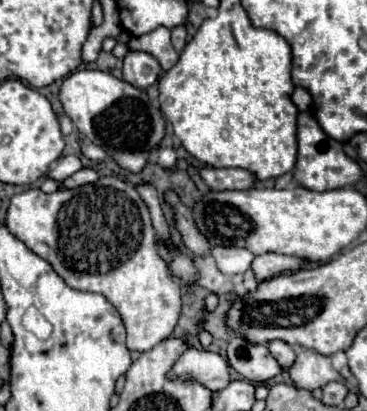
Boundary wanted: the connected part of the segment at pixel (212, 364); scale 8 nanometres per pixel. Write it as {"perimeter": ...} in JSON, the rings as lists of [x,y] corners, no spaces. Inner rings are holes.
{"perimeter":[[[190,347],[172,367],[172,377],[192,377],[210,391],[220,391],[230,383],[230,365],[218,353]]]}

